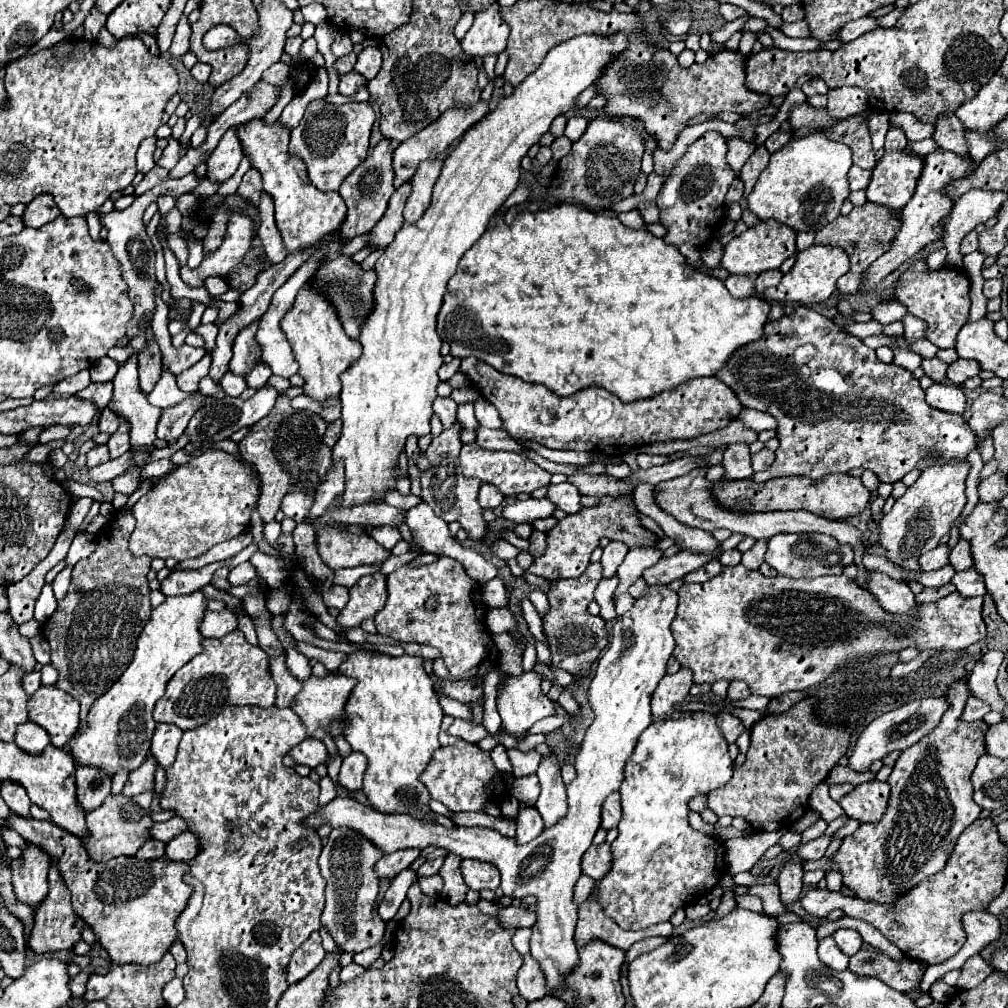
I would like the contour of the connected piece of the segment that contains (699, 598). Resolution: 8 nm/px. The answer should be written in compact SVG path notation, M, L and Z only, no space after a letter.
M744 565L724 567L716 579L698 585L682 585L678 589L680 601L672 621L672 635L676 641L674 657L682 667L694 671L696 683L714 683L718 679L746 679L754 695L778 697L788 691L804 691L822 683L832 671L858 657L870 659L876 653L902 651L910 645L924 649L962 651L986 637L982 621L982 597L964 599L956 591L940 601L920 605L922 619L892 617L876 605L876 597L860 589L844 575L826 575L816 579L764 577L760 571L750 571Z

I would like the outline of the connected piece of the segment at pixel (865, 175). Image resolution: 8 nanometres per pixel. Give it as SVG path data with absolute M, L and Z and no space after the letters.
M852 167L850 173L848 173L848 181L850 181L850 191L860 191L860 189L866 189L868 183L870 183L870 177L872 177L872 171L864 171L860 167Z

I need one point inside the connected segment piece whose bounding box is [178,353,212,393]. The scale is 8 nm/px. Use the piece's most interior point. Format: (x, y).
(188, 381)

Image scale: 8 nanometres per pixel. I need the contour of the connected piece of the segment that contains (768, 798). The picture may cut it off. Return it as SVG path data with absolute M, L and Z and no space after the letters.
M802 699L780 715L766 715L764 719L760 719L752 727L746 761L742 765L734 765L734 775L724 787L708 793L706 807L714 811L716 817L722 817L722 815L742 817L750 823L754 831L776 831L798 821L808 809L808 797L812 789L828 777L832 767L846 753L848 737L850 737L850 731L846 727L826 725L818 721L812 711L814 711L814 701Z

